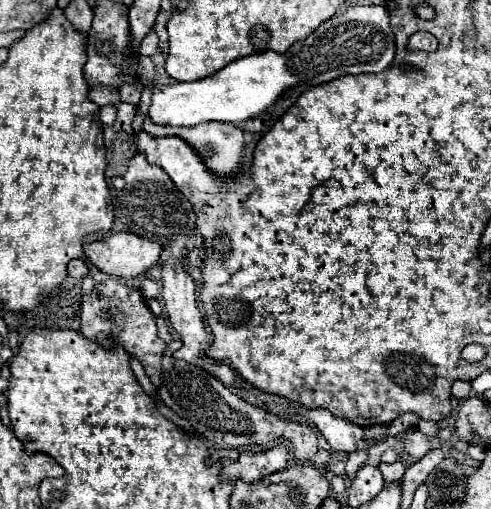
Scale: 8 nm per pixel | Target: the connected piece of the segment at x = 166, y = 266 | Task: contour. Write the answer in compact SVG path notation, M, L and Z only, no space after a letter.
M135 155L129 163L127 173L113 179L113 203L115 203L115 215L127 227L127 231L141 235L145 239L153 239L163 245L163 255L161 255L163 301L169 313L171 327L179 333L183 341L183 347L173 357L193 363L197 367L203 367L205 371L213 373L213 377L217 377L225 387L233 387L233 385L241 387L243 381L235 375L231 367L205 367L205 359L201 359L201 347L207 339L207 331L205 331L201 313L197 309L195 283L183 271L183 265L181 265L183 257L193 249L193 241L195 241L195 213L189 201L177 191L173 181L161 167L149 165L143 155Z

